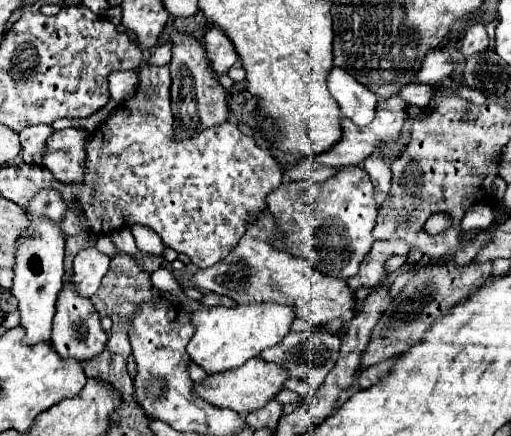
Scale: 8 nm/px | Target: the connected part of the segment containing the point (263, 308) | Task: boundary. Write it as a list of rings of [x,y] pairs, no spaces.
[[[169,267],[155,269],[155,275],[151,275],[151,279],[161,293],[175,297],[179,303],[191,309],[191,325],[195,331],[187,343],[187,353],[191,361],[201,365],[207,373],[219,373],[239,367],[245,361],[257,357],[263,349],[275,347],[275,343],[279,343],[291,331],[291,325],[297,319],[295,307],[275,301],[233,305],[233,307],[205,307],[199,301],[193,301],[191,297],[185,295],[185,291],[179,287]]]

